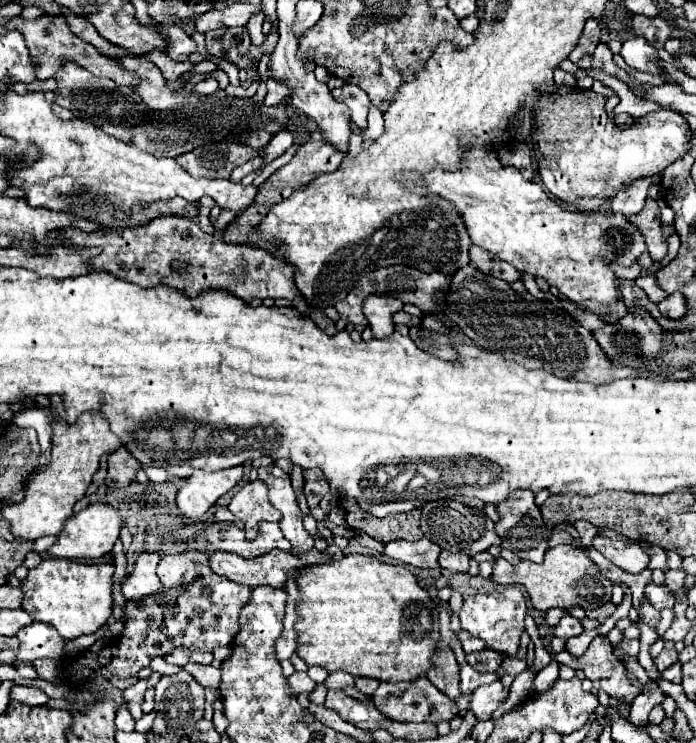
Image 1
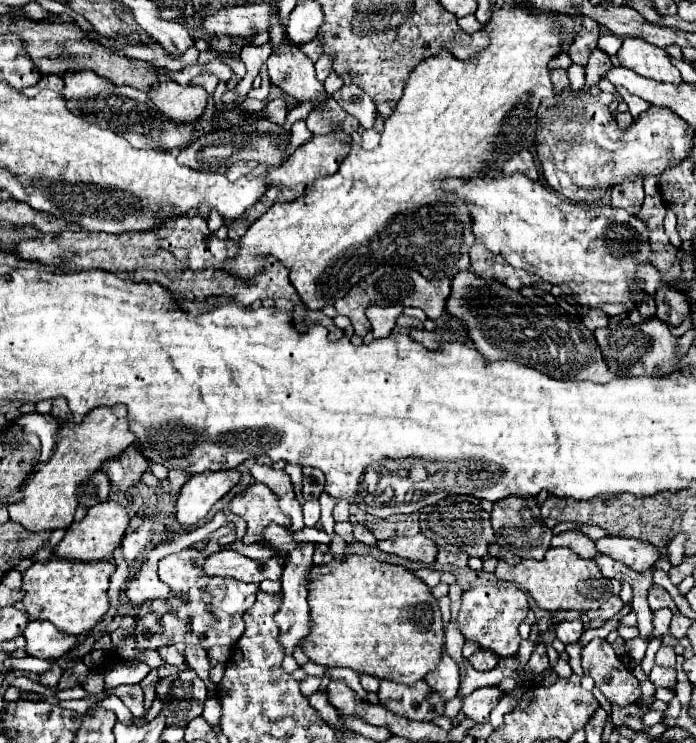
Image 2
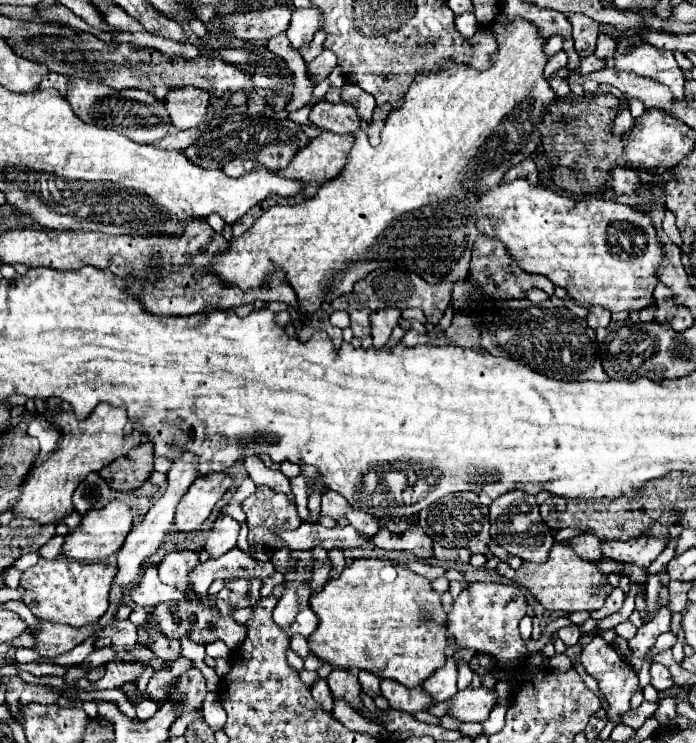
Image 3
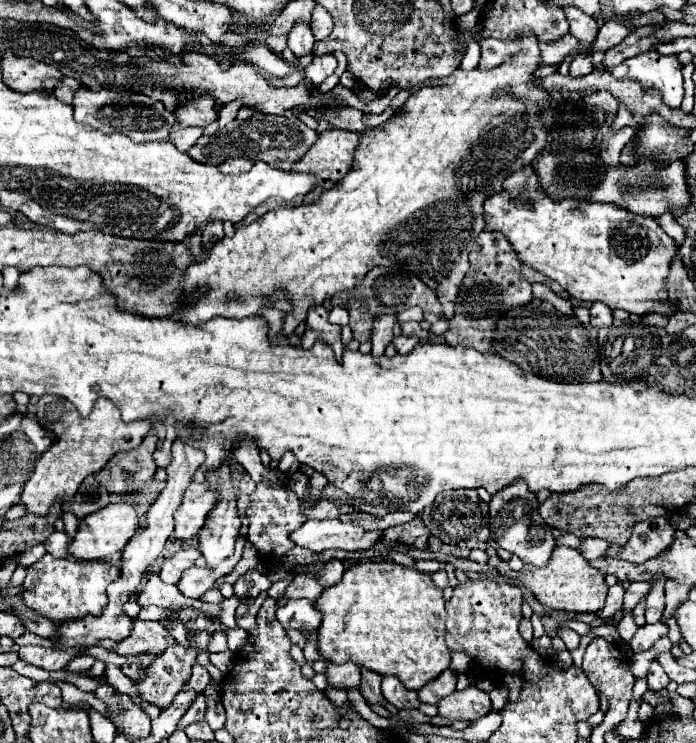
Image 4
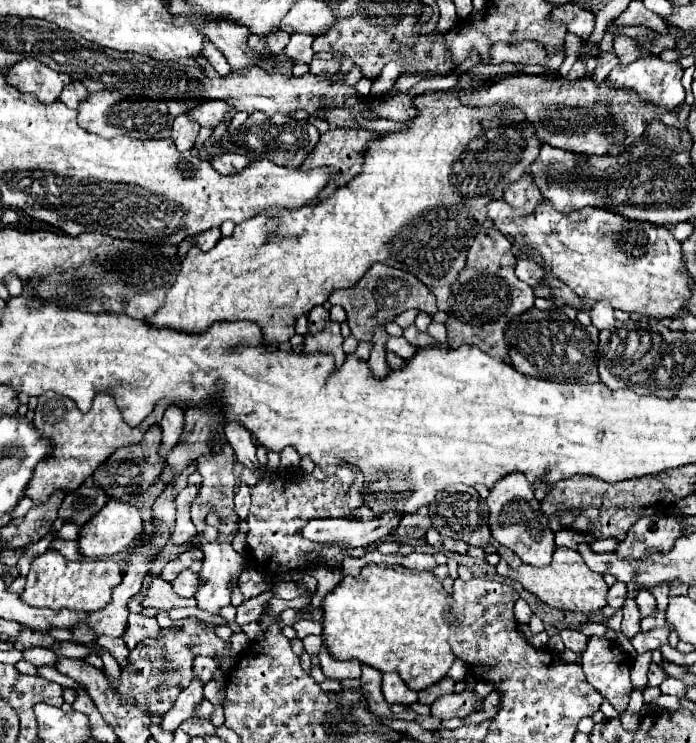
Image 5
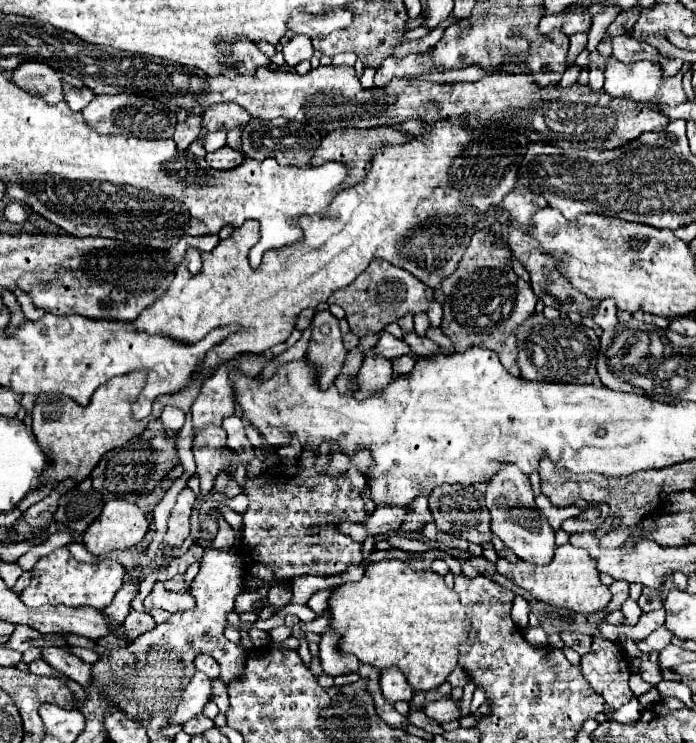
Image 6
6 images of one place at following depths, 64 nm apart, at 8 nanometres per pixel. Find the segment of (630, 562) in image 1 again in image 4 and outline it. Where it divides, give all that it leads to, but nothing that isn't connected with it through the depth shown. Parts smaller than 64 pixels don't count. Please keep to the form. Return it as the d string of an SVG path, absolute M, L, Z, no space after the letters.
M650 518L634 526L632 538L626 544L610 544L606 556L616 556L634 564L642 564L664 552L674 540L674 528L664 518Z

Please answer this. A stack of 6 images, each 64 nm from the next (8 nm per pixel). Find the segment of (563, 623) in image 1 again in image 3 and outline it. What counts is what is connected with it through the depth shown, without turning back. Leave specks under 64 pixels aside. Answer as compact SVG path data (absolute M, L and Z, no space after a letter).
M578 626L560 628L560 630L558 630L558 638L560 638L566 646L574 646L574 644L580 640L580 630L578 630Z

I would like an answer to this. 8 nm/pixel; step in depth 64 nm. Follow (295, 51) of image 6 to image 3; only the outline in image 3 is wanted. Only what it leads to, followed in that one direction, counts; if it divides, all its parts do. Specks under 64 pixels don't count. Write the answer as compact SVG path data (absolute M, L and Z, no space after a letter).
M316 6L294 8L290 26L286 30L286 34L290 38L290 44L294 48L300 48L302 44L312 42L316 30L320 28L320 16L322 16L322 12Z

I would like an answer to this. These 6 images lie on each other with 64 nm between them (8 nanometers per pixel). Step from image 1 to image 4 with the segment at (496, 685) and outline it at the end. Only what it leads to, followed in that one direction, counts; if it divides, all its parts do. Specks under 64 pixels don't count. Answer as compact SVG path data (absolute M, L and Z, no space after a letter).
M468 686L462 692L456 690L454 694L440 700L438 708L440 708L440 716L446 716L450 720L466 720L466 722L474 722L492 710L490 696L484 690L478 690L476 686Z

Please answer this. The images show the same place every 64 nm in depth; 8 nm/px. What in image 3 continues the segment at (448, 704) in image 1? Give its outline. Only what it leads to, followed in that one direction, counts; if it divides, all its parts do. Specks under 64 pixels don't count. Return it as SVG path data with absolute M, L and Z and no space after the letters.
M382 680L380 682L380 694L388 700L390 708L394 710L402 710L408 714L416 714L420 710L428 710L430 706L434 706L434 700L428 700L428 694L424 692L424 688L404 688L402 684L394 682L394 680Z

